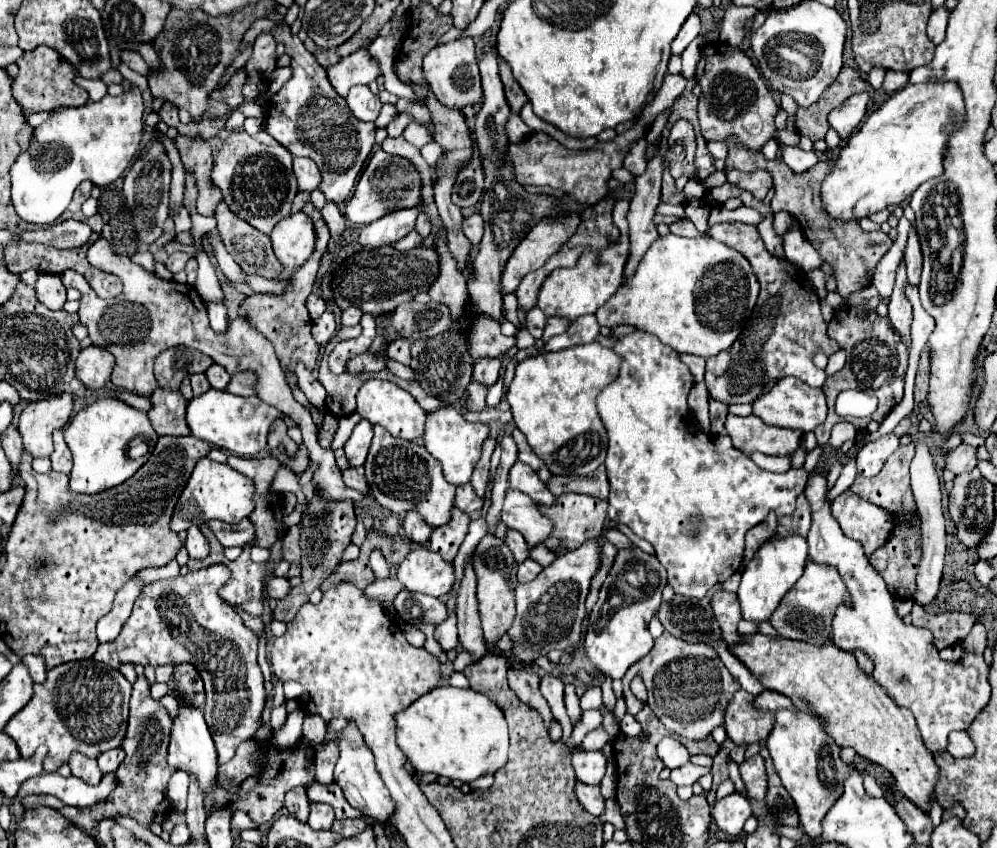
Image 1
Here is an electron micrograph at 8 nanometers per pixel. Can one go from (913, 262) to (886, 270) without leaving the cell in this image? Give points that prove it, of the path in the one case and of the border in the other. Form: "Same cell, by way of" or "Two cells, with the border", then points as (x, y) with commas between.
Two cells, with the border (903, 261), (903, 255), (907, 246), (907, 237), (910, 228), (913, 227)

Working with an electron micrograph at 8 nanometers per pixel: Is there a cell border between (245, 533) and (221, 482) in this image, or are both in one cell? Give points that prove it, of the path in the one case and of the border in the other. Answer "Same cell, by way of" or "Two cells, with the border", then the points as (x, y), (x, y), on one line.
Two cells, with the border (206, 524), (209, 521), (215, 519), (224, 521), (225, 523), (239, 523), (240, 520), (243, 520), (244, 518), (248, 517)

